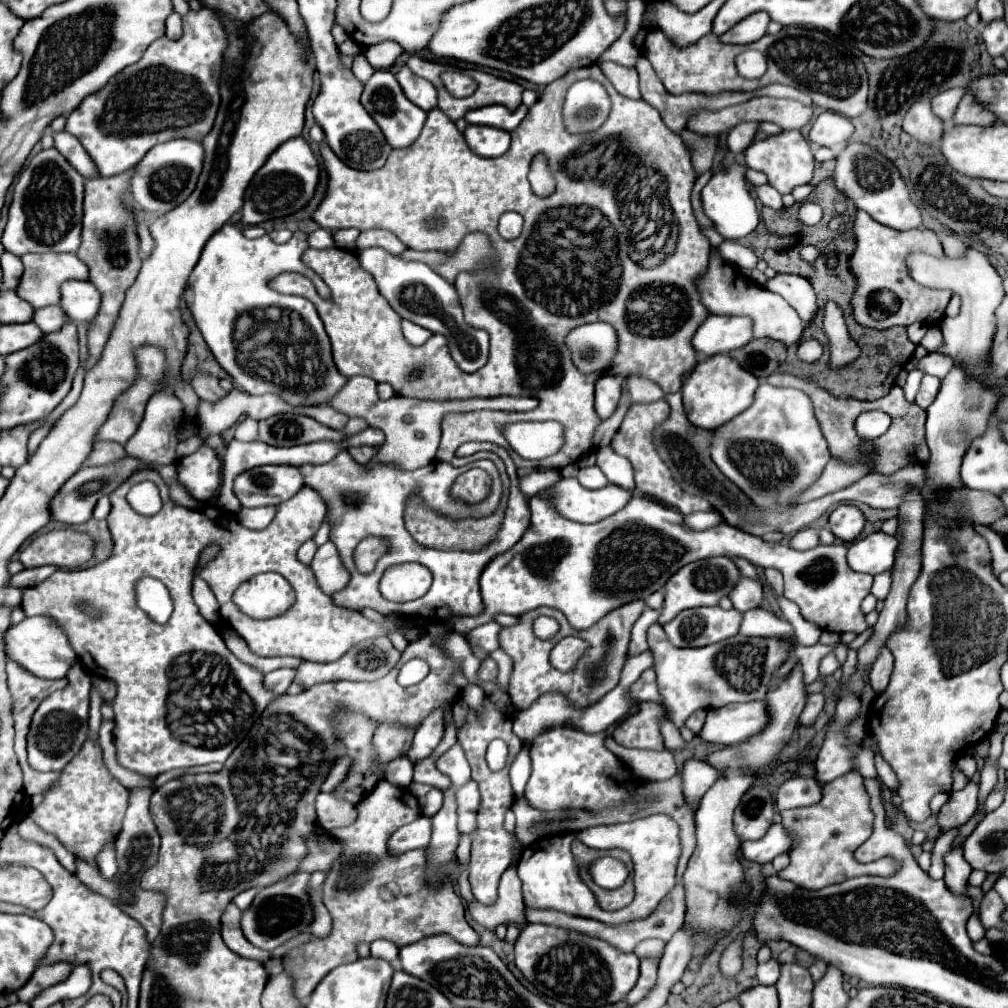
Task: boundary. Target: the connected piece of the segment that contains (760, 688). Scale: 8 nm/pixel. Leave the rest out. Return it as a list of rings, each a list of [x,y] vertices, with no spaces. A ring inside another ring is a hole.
[[[654,623],[648,631],[648,645],[654,653],[654,669],[658,675],[660,693],[666,705],[672,709],[670,721],[676,727],[684,725],[688,715],[702,707],[708,709],[722,707],[728,703],[764,701],[774,669],[782,665],[792,653],[792,647],[788,643],[782,643],[780,639],[744,635],[734,635],[726,641],[698,649],[676,649],[672,643],[668,643],[662,625],[658,623]]]

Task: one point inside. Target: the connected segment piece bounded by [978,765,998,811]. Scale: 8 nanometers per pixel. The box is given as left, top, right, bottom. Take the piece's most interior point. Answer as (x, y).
(989, 777)

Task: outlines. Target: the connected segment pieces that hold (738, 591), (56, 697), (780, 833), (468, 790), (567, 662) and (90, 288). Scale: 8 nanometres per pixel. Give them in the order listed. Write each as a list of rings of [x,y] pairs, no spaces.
[[[742,577],[736,587],[730,591],[730,599],[734,603],[734,609],[738,611],[748,611],[754,609],[762,603],[762,583],[758,579]]]
[[[74,665],[69,669],[67,678],[68,685],[48,695],[32,717],[28,733],[28,763],[36,771],[62,771],[88,737],[88,693],[92,687],[92,677],[82,669],[82,665]]]
[[[772,823],[772,827],[768,827],[766,835],[758,841],[748,841],[742,843],[740,851],[746,859],[756,861],[756,863],[770,863],[776,855],[780,853],[788,853],[792,849],[792,837],[784,831],[784,827],[780,823]]]
[[[474,781],[462,785],[456,793],[458,799],[458,831],[472,833],[476,829],[476,811],[480,807],[480,791]]]
[[[574,635],[564,637],[552,649],[550,663],[560,671],[570,671],[576,665],[576,661],[580,659],[580,655],[586,651],[586,647],[588,647],[586,641],[582,641],[580,637],[574,637]]]
[[[64,281],[60,307],[76,323],[90,321],[100,309],[100,291],[90,281]]]

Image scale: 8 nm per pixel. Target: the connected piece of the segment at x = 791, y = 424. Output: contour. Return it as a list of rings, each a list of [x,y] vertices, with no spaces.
[[[762,383],[754,403],[730,423],[716,429],[712,461],[748,495],[748,499],[752,499],[752,503],[774,509],[778,505],[790,505],[794,497],[822,475],[830,461],[830,451],[808,395],[798,389],[780,389]]]

